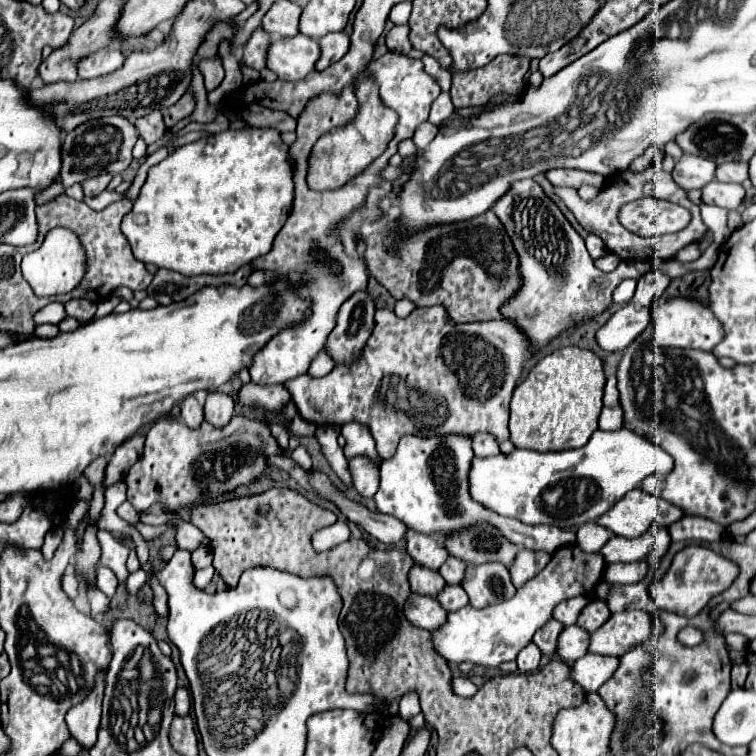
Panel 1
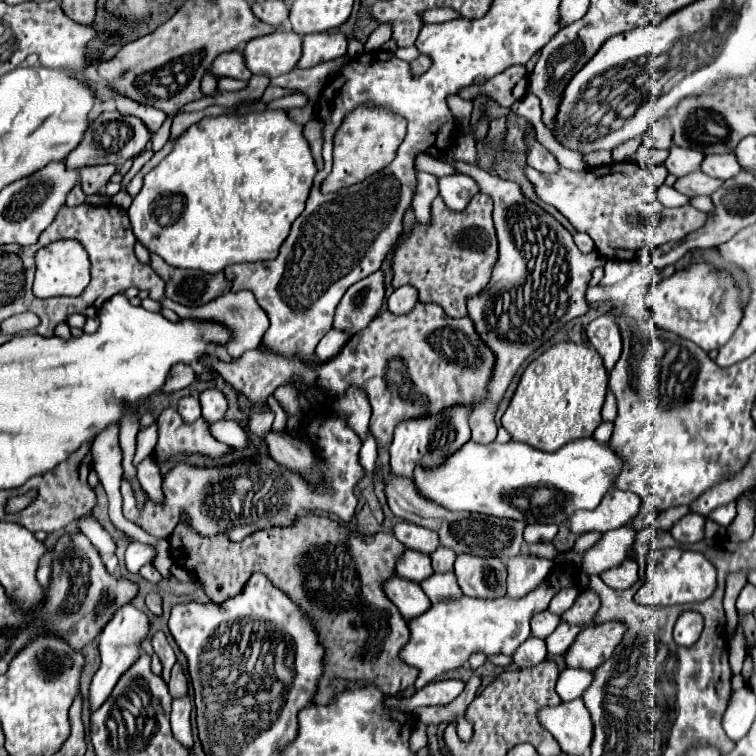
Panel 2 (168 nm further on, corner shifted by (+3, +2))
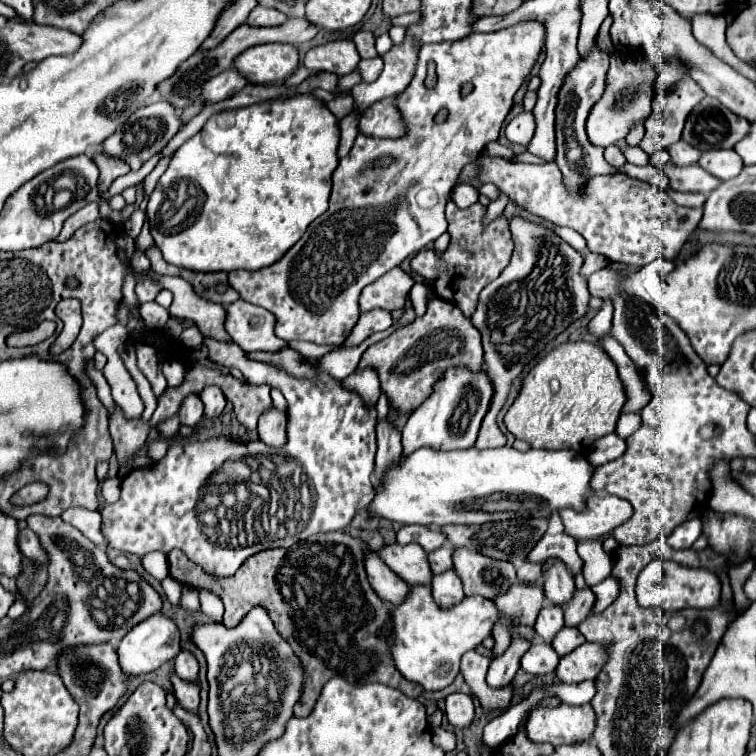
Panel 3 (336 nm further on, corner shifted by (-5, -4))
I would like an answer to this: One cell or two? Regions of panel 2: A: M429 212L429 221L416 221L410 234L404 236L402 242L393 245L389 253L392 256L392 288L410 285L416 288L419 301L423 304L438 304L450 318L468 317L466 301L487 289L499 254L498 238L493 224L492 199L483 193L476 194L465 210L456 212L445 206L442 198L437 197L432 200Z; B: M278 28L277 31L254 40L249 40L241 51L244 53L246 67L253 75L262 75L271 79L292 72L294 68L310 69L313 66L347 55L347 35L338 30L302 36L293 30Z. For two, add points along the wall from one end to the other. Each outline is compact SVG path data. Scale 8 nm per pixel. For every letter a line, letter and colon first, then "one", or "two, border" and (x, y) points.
A: one
B: two, border (303, 36), (301, 55), (297, 61), (297, 66)

